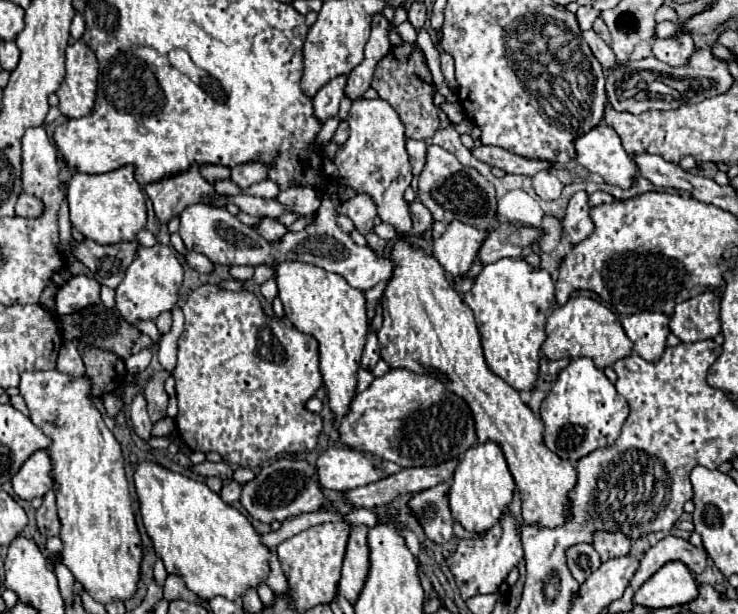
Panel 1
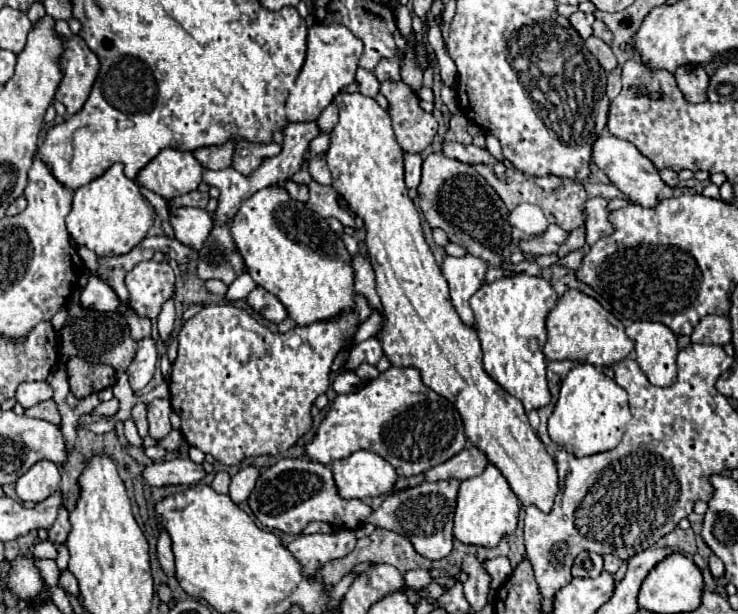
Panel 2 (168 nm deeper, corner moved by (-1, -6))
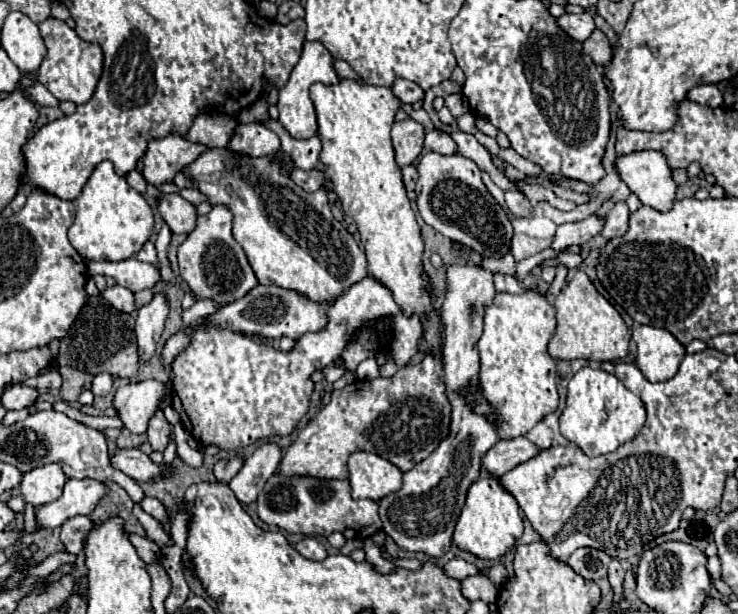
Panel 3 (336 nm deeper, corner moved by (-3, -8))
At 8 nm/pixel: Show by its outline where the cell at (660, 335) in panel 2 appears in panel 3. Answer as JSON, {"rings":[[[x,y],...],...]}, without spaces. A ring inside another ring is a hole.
{"rings":[[[634,326],[636,364],[650,382],[662,382],[678,372],[686,348],[668,332],[654,326]]]}

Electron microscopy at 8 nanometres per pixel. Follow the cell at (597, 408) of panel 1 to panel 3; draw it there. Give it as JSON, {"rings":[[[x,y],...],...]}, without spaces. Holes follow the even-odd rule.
{"rings":[[[584,366],[568,382],[568,400],[566,400],[566,408],[560,416],[560,432],[564,438],[568,438],[576,446],[580,446],[588,456],[600,456],[600,454],[614,452],[618,446],[630,442],[642,430],[644,422],[646,422],[644,402],[636,394],[632,394],[614,374],[608,374],[602,368]]]}

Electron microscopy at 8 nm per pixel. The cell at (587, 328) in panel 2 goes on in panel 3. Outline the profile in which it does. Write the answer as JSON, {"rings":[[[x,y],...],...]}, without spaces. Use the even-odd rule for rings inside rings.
{"rings":[[[576,270],[574,278],[562,288],[562,292],[554,300],[558,328],[548,344],[548,352],[556,360],[618,360],[628,354],[628,344],[632,332],[624,324],[618,310],[594,288],[588,274]]]}

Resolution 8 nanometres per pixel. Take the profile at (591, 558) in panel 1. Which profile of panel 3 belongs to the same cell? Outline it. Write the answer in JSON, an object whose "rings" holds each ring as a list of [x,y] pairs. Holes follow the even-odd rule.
{"rings":[[[578,548],[574,554],[570,554],[570,566],[574,572],[588,580],[600,580],[606,576],[610,556],[604,550],[594,550],[594,548]]]}

